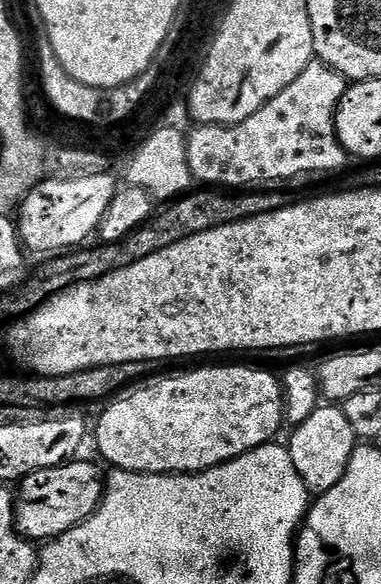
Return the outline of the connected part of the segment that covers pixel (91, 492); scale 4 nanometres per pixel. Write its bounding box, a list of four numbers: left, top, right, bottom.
[16,459,106,543]

